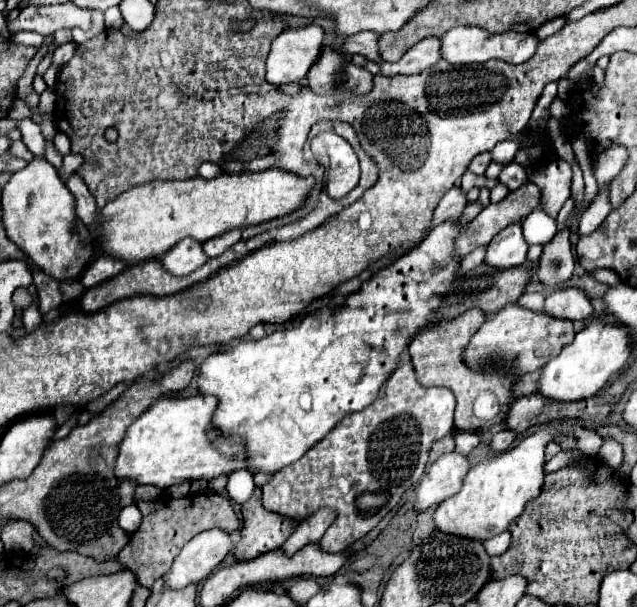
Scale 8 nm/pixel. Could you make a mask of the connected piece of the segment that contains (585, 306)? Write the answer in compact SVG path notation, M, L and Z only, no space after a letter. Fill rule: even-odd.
M576 287L554 291L552 295L546 297L546 305L544 305L544 313L568 321L584 321L592 315L592 311L594 309L586 293Z

